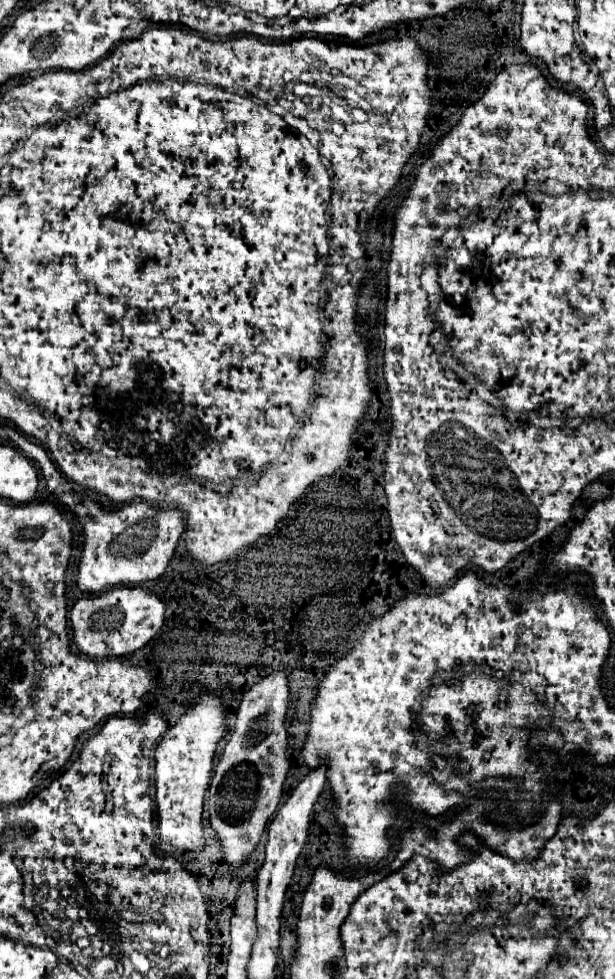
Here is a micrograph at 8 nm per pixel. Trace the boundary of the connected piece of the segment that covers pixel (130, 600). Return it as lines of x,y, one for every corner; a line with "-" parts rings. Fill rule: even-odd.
140,586
112,588
98,596
82,598
74,604
70,612
74,628
74,644
88,658
106,660
114,656
126,656
152,640
152,636
162,628
164,616
166,604
148,588

